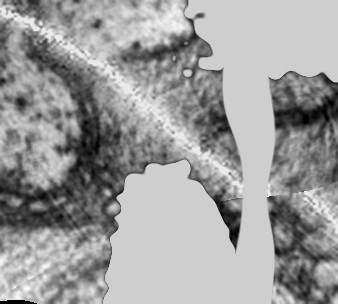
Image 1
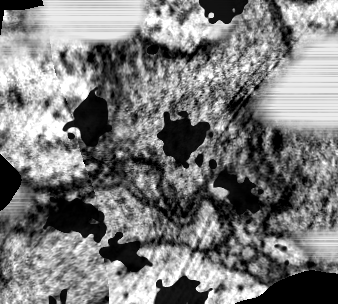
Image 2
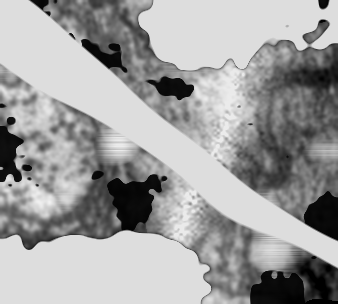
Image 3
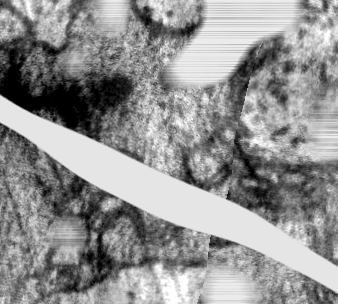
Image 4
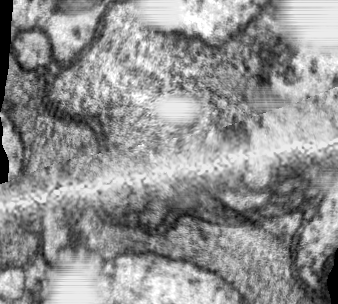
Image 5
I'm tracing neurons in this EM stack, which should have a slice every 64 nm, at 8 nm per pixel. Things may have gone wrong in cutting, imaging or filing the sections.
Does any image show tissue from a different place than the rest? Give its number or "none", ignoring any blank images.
none

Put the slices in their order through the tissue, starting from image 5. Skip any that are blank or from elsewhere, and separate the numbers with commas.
5, 1, 3, 2, 4

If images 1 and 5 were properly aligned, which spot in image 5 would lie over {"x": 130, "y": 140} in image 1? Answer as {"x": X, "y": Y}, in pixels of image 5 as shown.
{"x": 233, "y": 104}

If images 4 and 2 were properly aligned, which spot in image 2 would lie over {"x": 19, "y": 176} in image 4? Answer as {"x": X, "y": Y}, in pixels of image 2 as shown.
{"x": 322, "y": 162}

